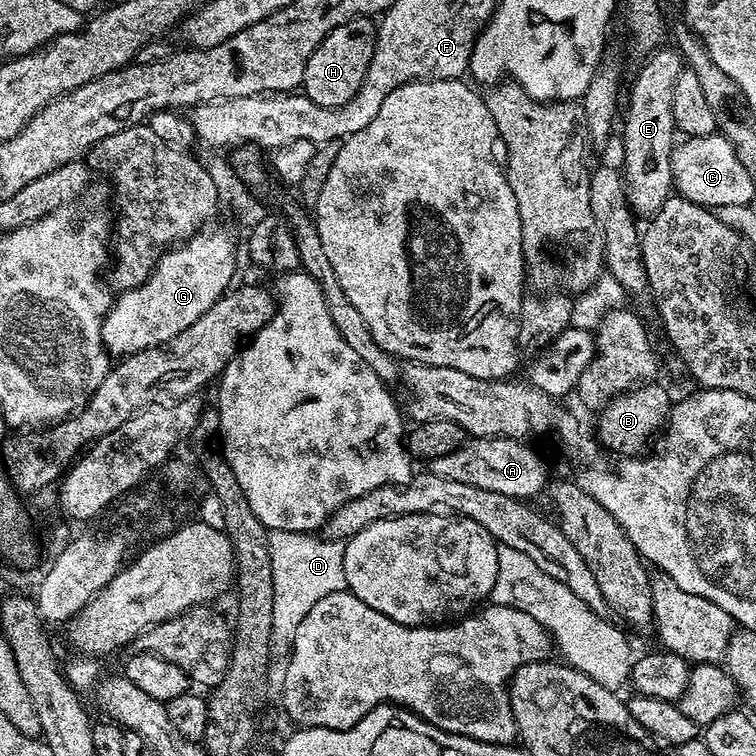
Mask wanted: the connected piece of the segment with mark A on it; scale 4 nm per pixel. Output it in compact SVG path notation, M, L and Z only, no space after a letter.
M484 437L465 439L465 442L452 453L429 461L428 470L436 474L444 472L444 478L450 479L452 472L456 472L458 482L472 484L516 499L532 500L540 490L542 492L547 487L546 478L549 471L547 461L536 464L536 460L532 460L534 448L524 452L524 446L516 448L516 442L508 444L508 437L500 437L500 444L496 444L496 456L488 456L488 448L492 448L492 444L484 444Z

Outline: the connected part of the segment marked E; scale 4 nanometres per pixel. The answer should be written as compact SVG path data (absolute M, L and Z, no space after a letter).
M665 46L659 47L647 55L649 56L648 60L640 68L640 84L633 86L632 93L630 93L629 96L627 93L626 104L628 100L628 114L625 118L623 115L622 118L622 124L624 120L624 168L622 167L622 175L624 178L624 186L628 194L628 205L632 207L633 213L640 218L651 218L655 216L658 210L662 210L662 206L666 203L666 201L668 201L669 196L673 195L674 192L674 185L672 183L672 150L674 145L677 143L678 133L676 131L676 123L674 122L673 94L674 85L678 80L678 74L684 69L684 61L678 50L671 47L668 47L669 49L664 47Z

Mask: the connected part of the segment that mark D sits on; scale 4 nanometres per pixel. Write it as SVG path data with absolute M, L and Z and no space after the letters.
M290 530L268 531L268 552L272 567L274 608L272 608L271 646L275 657L285 657L291 651L298 626L315 603L327 594L347 589L345 546L342 540L328 540L313 533Z

